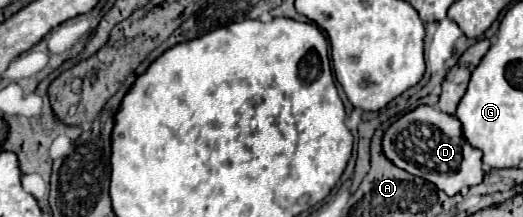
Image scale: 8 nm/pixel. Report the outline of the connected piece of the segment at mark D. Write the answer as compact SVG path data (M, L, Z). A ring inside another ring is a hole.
M420 105L418 109L400 117L384 135L382 147L386 157L400 169L434 183L448 197L460 193L464 187L482 183L482 153L468 145L462 125L454 115L442 113L438 107Z

